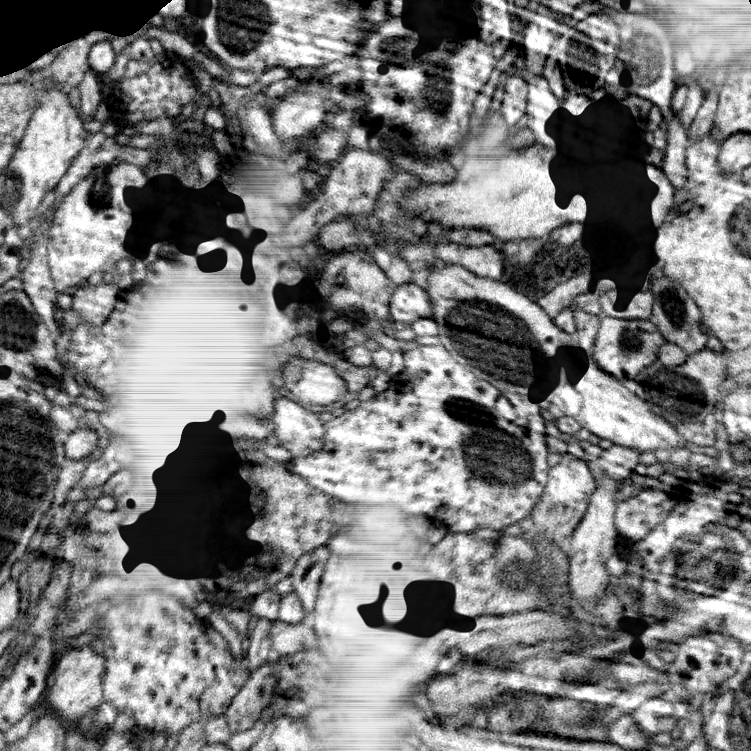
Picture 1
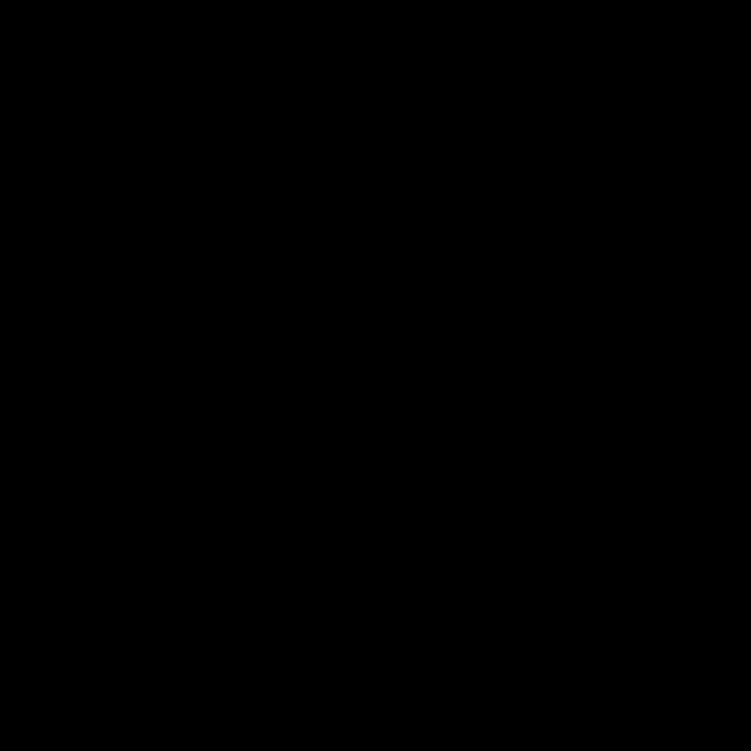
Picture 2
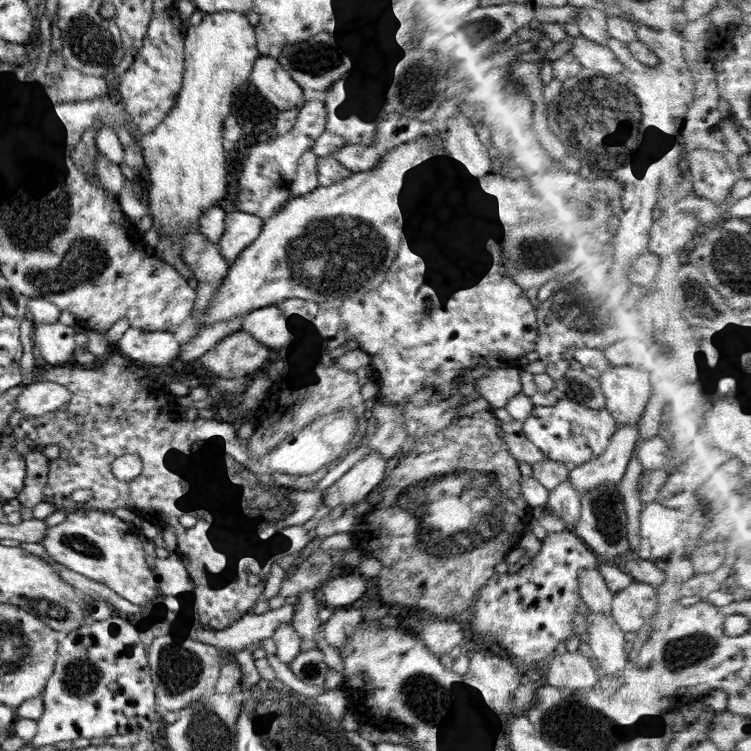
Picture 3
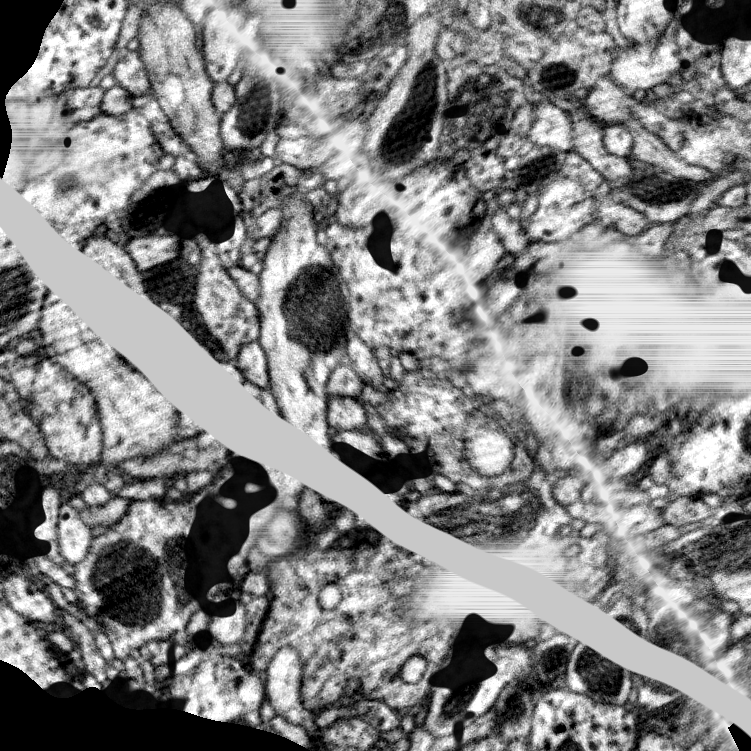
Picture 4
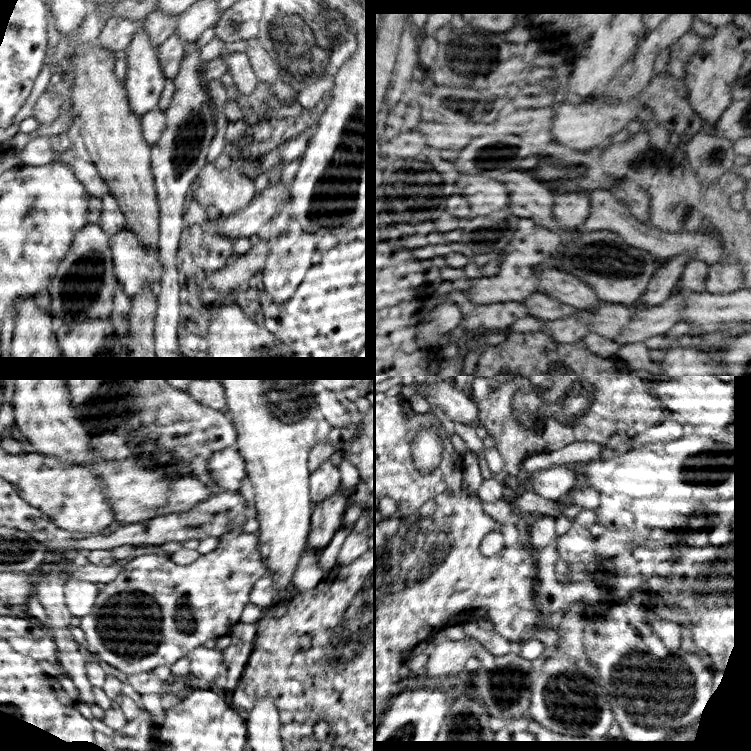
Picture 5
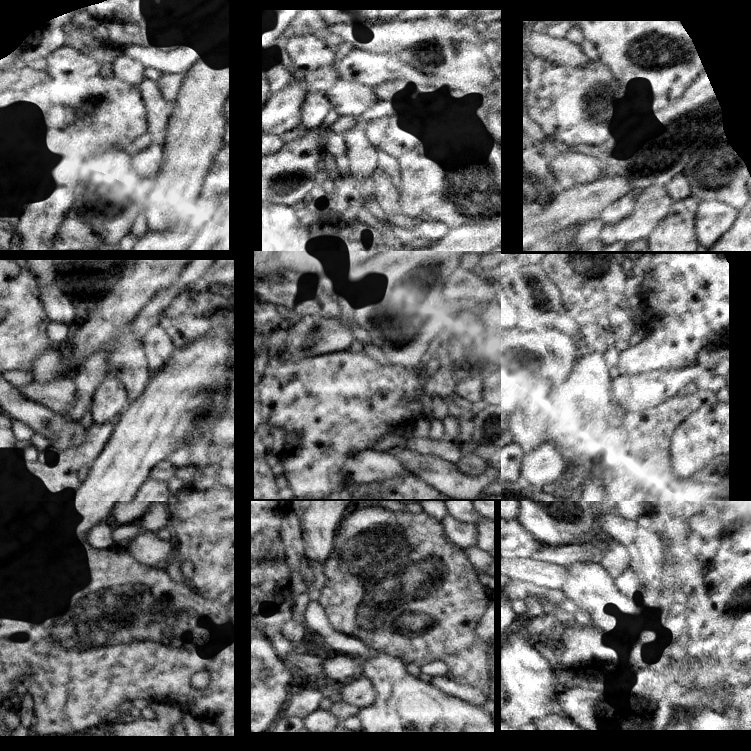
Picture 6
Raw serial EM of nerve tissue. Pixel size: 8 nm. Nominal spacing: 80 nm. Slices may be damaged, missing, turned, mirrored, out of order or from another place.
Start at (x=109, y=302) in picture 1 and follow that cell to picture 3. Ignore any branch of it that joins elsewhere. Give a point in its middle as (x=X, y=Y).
(x=171, y=576)

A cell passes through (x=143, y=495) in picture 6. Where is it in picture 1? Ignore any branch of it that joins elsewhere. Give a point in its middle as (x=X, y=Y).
(x=410, y=302)

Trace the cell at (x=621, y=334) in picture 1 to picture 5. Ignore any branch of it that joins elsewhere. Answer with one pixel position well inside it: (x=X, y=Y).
(x=133, y=266)

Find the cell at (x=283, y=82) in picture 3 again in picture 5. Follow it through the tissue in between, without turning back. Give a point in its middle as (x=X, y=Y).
(x=79, y=347)

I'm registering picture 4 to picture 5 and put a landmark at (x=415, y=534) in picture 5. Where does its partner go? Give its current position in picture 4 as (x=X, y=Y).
(x=484, y=518)

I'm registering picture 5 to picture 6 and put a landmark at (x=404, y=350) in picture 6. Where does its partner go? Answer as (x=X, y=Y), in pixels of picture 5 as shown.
(x=354, y=219)

